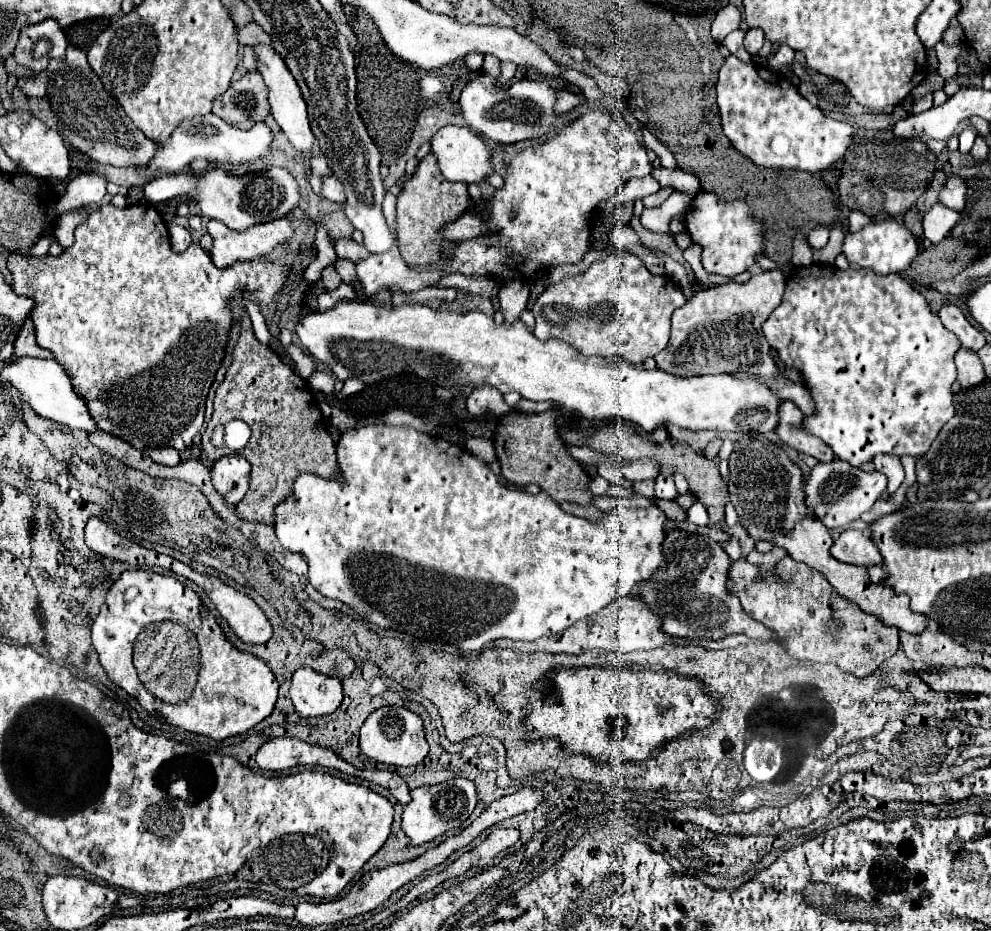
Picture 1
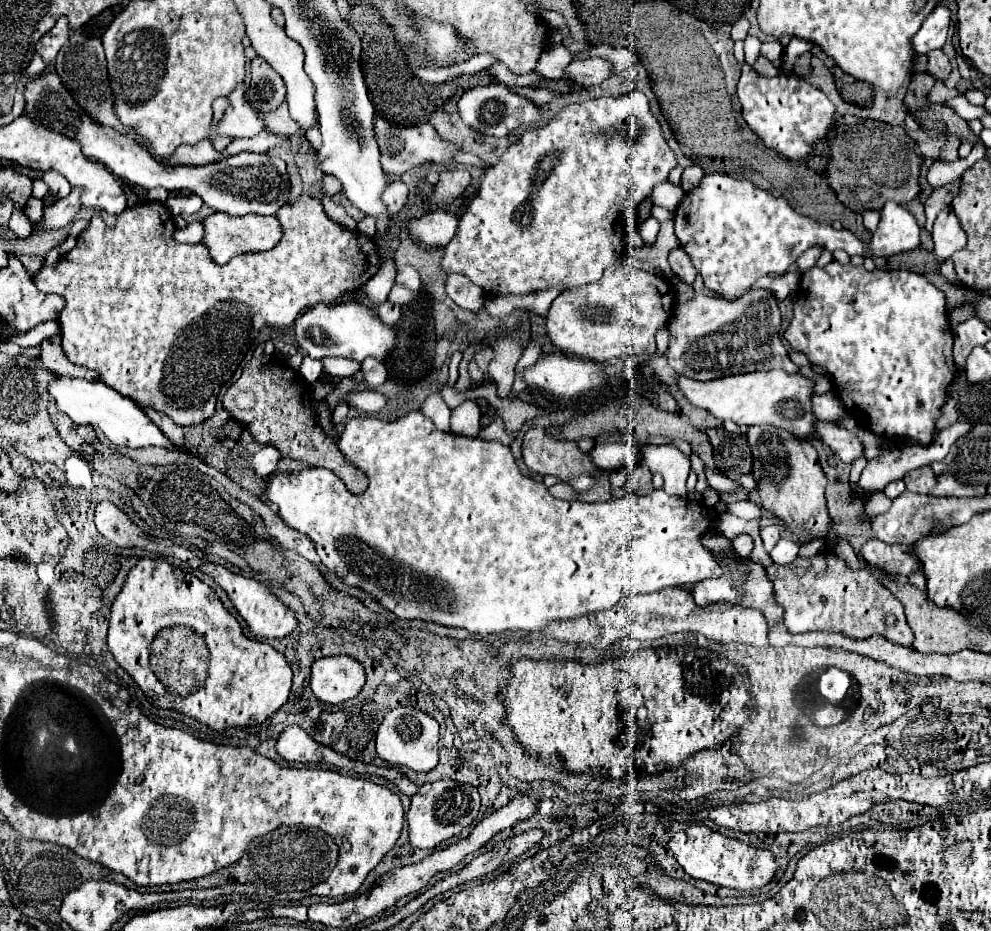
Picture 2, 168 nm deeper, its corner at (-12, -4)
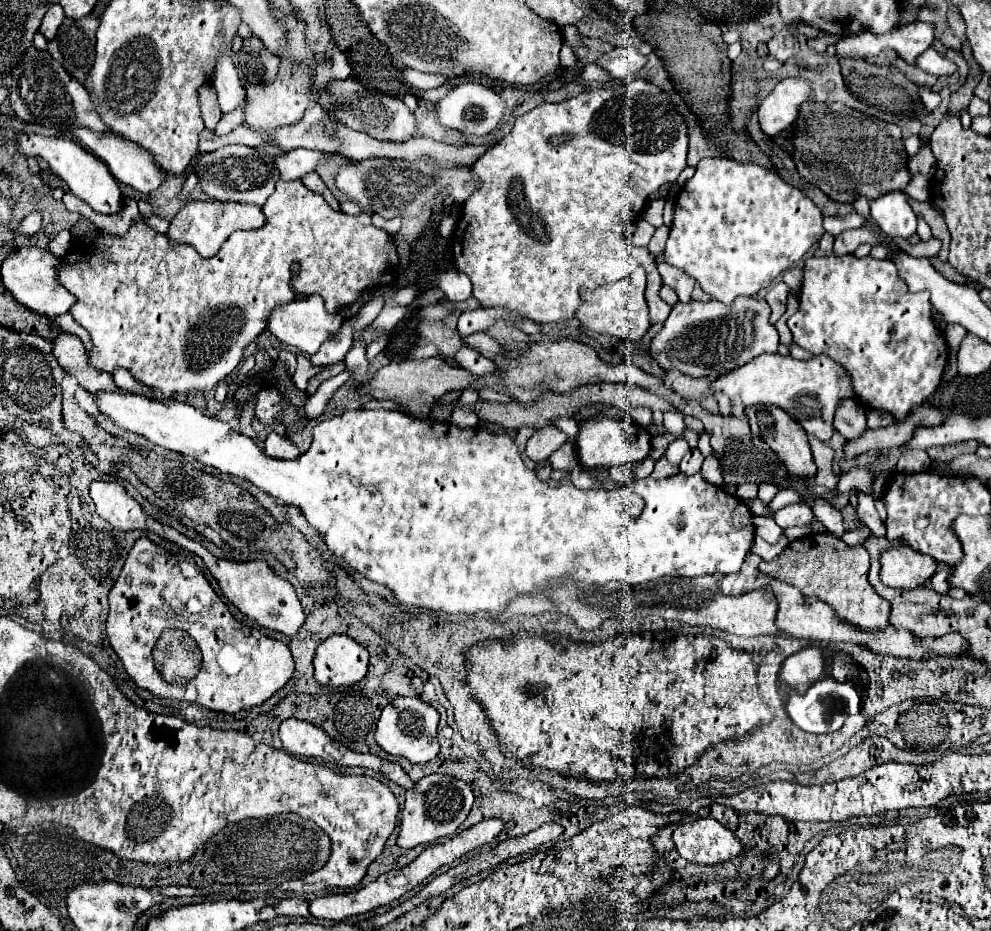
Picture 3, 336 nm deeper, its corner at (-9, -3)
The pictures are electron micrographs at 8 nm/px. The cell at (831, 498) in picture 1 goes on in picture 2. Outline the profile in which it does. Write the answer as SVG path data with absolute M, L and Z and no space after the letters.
M958 420L958 422L954 422L952 426L948 426L948 428L944 428L944 430L938 430L936 436L934 436L934 440L930 442L930 446L922 446L922 444L906 444L906 446L900 446L900 448L896 448L896 450L888 450L886 454L880 454L878 458L868 460L866 468L862 470L862 476L860 476L858 484L868 492L868 496L874 496L876 492L882 492L884 486L886 486L888 482L898 480L898 478L904 478L906 472L916 470L916 468L926 466L926 464L932 464L932 462L936 462L936 460L944 460L944 456L948 454L950 446L952 446L960 436L968 434L970 430L972 430L972 424L970 424L970 422L962 422L962 420Z

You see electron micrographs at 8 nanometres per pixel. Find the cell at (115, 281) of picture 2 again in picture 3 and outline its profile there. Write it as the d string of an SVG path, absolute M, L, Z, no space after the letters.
M295 179L295 181L277 181L277 189L275 193L265 201L263 205L263 213L267 217L267 225L259 231L237 231L233 233L223 245L221 245L221 257L211 257L211 259L203 259L193 247L181 243L169 243L169 239L161 233L157 233L155 229L151 229L145 221L135 221L129 231L125 235L109 235L109 233L103 233L103 231L97 231L93 235L87 235L87 237L77 237L73 239L67 255L63 257L61 261L61 269L59 269L59 283L69 289L75 297L77 297L77 303L69 309L71 317L89 331L91 335L91 343L93 347L87 349L87 359L89 359L89 365L95 367L97 371L103 371L103 373L109 373L113 375L115 369L123 367L127 369L135 381L139 383L145 383L147 387L153 387L153 389L159 389L161 391L161 401L169 401L169 399L175 399L177 395L189 395L189 393L197 393L197 391L203 391L203 393L209 393L219 381L223 381L241 361L243 357L243 351L245 347L257 339L257 335L261 335L265 329L267 329L267 323L265 319L269 319L269 311L273 311L273 307L281 305L281 303L291 303L293 299L299 299L299 297L309 297L313 293L319 293L323 299L325 299L325 307L327 311L339 311L341 307L347 307L351 303L357 301L357 297L361 295L361 291L369 289L369 287L381 287L381 285L389 285L395 281L397 277L397 269L399 269L399 257L397 257L397 251L395 251L395 243L393 239L377 229L373 223L371 223L371 217L367 213L361 213L357 217L351 217L343 211L333 211L325 199L309 189L305 189L305 185L301 183L301 179Z

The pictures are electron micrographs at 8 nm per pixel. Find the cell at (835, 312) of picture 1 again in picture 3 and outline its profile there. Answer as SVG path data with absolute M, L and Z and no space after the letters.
M829 255L829 257L809 257L805 259L805 279L803 279L803 285L801 285L801 291L799 291L799 311L795 315L789 317L787 325L793 333L793 341L803 347L805 351L813 353L813 355L829 355L835 363L841 363L847 371L849 371L849 377L851 377L851 385L853 385L853 393L857 397L857 401L867 407L867 409L877 409L877 411L885 411L885 413L891 413L895 419L905 419L913 407L921 405L927 397L933 395L933 391L939 387L941 383L941 375L943 375L943 369L947 365L947 355L949 355L949 347L947 347L947 341L943 337L943 331L935 325L933 321L933 311L931 311L931 303L929 303L929 293L911 293L907 287L905 287L905 281L897 275L897 267L893 261L885 259L885 261L877 261L877 259L871 259L871 257L855 257L855 255L843 255L843 257L837 257L837 255Z

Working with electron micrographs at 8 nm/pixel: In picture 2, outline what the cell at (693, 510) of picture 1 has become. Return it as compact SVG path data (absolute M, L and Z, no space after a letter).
M752 500L732 502L732 504L728 504L728 512L736 514L736 516L740 516L744 520L760 520L760 516L762 516L762 508Z

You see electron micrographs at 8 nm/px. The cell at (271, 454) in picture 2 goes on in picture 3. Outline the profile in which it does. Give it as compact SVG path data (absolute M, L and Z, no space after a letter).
M271 433L265 439L265 455L273 457L273 459L295 459L299 457L299 449L285 437Z

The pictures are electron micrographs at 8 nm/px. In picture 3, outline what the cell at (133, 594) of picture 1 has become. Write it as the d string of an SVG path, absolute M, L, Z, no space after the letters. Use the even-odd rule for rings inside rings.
M139 539L135 547L129 551L123 571L119 579L115 581L113 589L109 591L107 637L113 651L123 661L127 675L137 683L137 687L147 689L161 699L189 701L217 713L239 713L239 711L247 711L257 705L263 705L269 697L273 697L281 687L287 685L295 667L291 651L283 641L269 639L259 629L255 631L245 627L229 613L227 605L219 599L219 595L213 591L203 571L199 571L195 563L177 561L173 559L173 555L169 555L167 551L163 551L161 547L153 545L147 539ZM171 623L173 623L173 629L185 631L191 639L195 639L201 651L201 669L197 677L193 677L193 681L185 683L185 687L171 687L169 681L165 681L163 675L157 671L155 659L151 655L153 643L157 643L161 633L167 627L171 627Z

